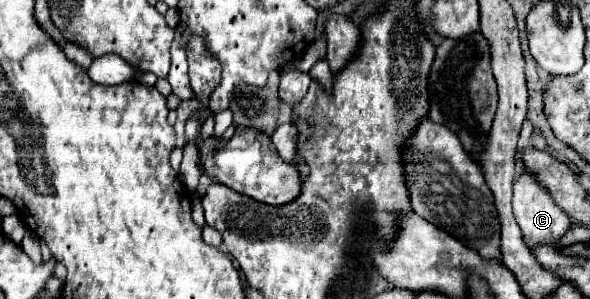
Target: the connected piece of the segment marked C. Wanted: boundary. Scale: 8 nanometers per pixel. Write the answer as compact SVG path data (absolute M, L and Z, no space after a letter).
M525 167L519 179L513 183L513 213L523 231L523 239L529 247L535 243L555 243L571 225L567 213L553 201L551 193Z

